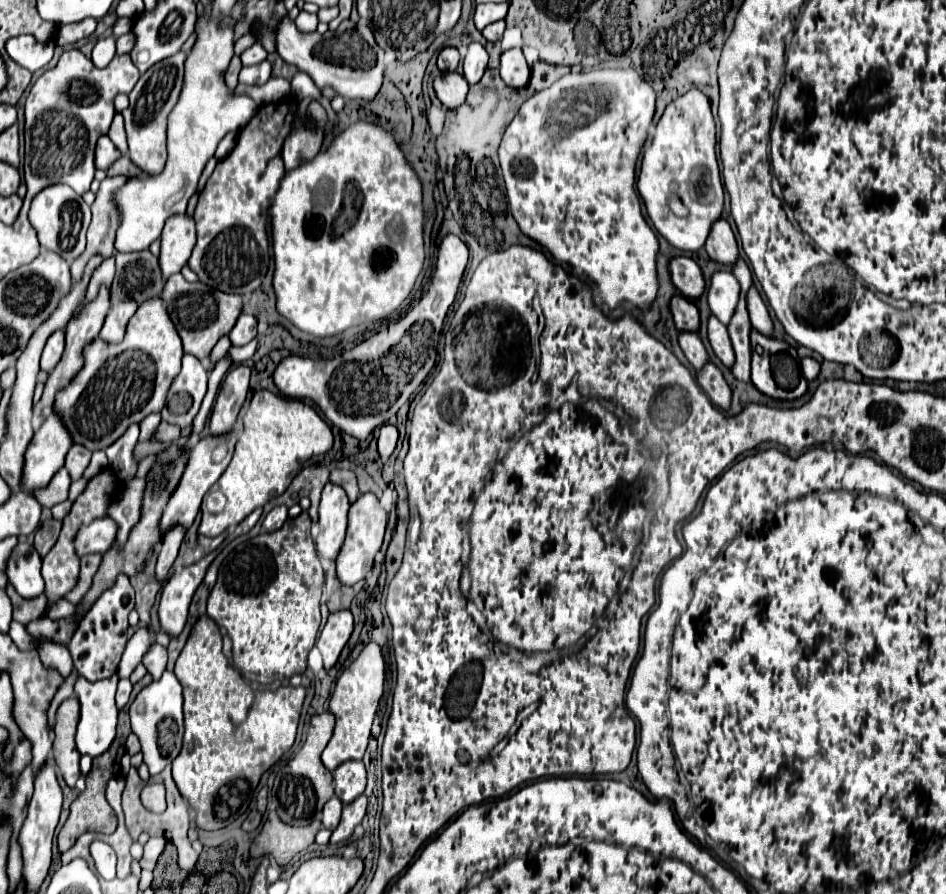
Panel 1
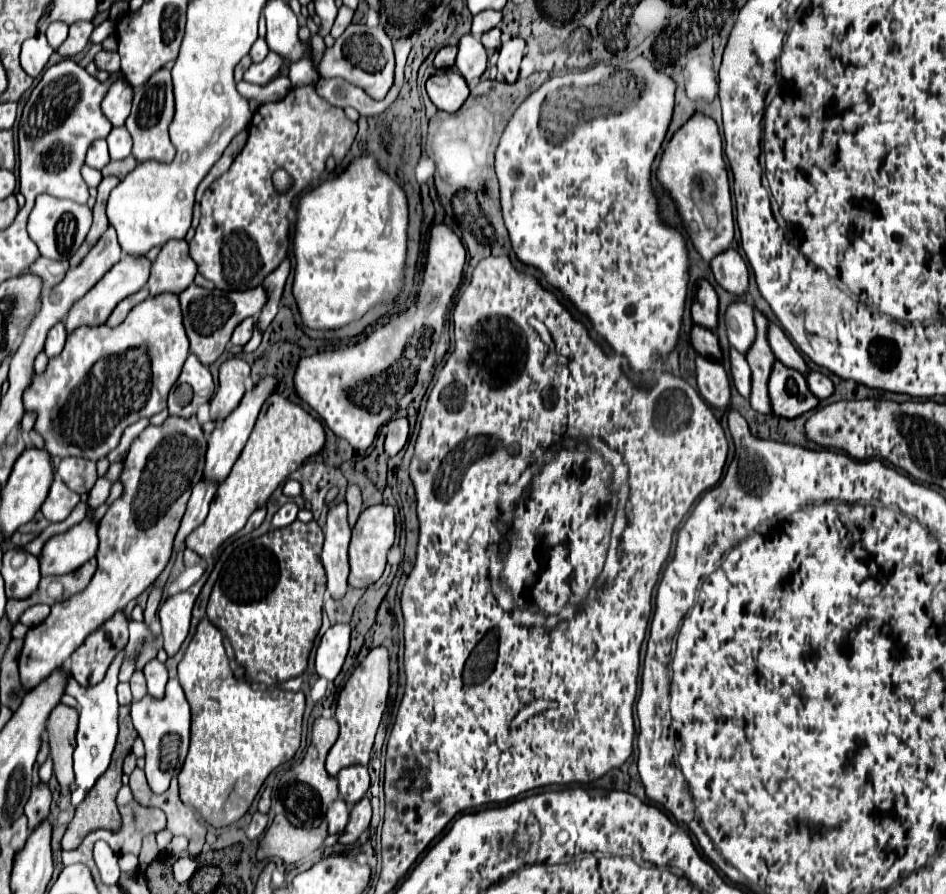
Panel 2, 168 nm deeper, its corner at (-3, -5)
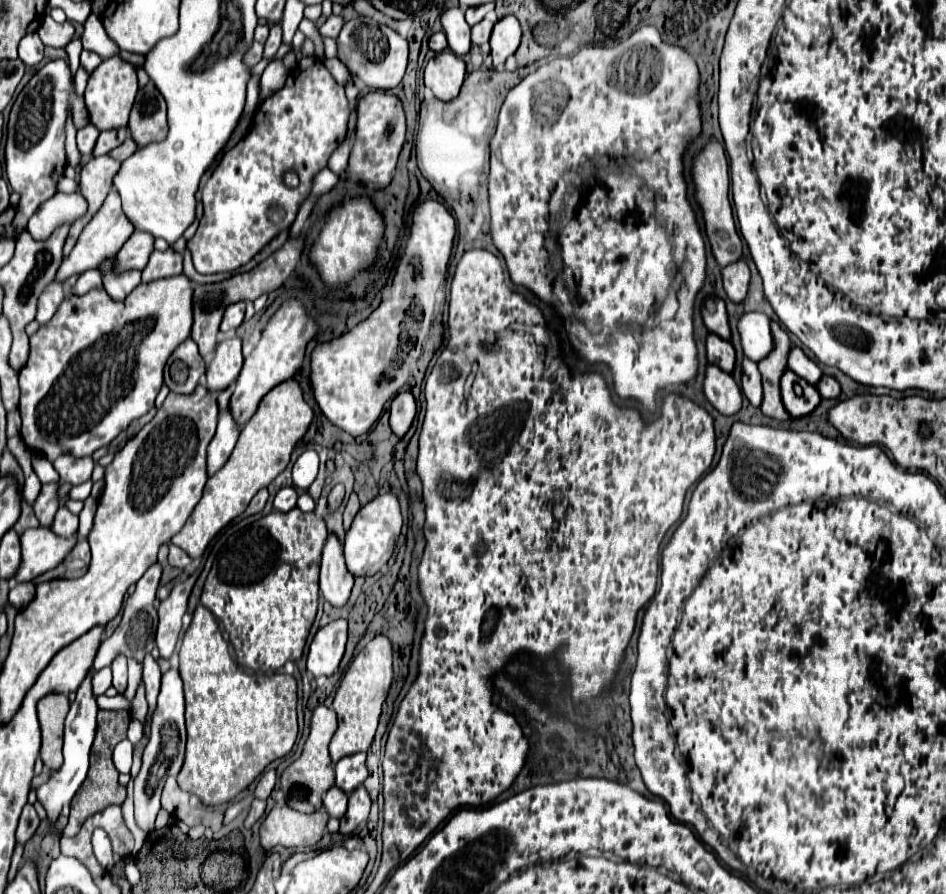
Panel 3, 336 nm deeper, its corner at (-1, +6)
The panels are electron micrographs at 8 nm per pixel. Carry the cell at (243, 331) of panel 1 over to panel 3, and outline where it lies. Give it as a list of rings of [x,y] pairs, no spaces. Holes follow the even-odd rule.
[[[245,302],[229,304],[221,320],[221,332],[233,332],[243,322],[243,314],[245,314]]]

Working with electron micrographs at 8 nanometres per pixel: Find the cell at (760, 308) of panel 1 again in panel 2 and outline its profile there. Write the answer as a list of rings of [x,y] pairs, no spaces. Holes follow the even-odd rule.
[[[769,323],[767,341],[771,345],[771,351],[775,353],[775,357],[781,363],[785,363],[785,365],[789,365],[789,367],[793,367],[793,369],[797,369],[801,373],[807,373],[809,371],[809,367],[805,365],[805,361],[799,355],[799,351],[793,347],[793,343],[787,339],[787,335],[777,325],[773,325],[773,323]]]

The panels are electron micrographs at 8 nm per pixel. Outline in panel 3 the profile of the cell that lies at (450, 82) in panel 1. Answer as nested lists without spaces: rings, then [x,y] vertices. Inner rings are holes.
[[[451,50],[439,52],[425,66],[425,86],[439,100],[455,98],[455,94],[459,94],[463,78],[465,78],[465,62]]]

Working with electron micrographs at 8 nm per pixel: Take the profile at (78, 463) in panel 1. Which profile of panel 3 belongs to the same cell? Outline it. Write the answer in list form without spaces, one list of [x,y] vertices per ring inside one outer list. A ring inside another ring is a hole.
[[[63,454],[53,462],[57,474],[61,476],[61,482],[69,482],[69,484],[83,484],[91,478],[93,472],[93,458],[85,456],[85,458],[71,458],[71,454]]]

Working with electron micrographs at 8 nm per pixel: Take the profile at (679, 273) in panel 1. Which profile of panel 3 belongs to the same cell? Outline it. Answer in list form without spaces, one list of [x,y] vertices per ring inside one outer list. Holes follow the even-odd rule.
[[[707,298],[703,304],[703,320],[709,332],[717,334],[723,340],[731,338],[731,328],[727,322],[727,312],[725,312],[725,302],[719,298]]]

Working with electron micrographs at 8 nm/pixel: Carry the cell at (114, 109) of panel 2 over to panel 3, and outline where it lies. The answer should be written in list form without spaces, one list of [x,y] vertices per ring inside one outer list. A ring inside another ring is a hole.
[[[111,56],[103,60],[89,76],[87,90],[85,90],[85,106],[89,112],[89,120],[99,130],[117,130],[125,128],[129,122],[129,112],[135,102],[139,84],[137,84],[137,70],[131,62],[121,60],[119,56]]]

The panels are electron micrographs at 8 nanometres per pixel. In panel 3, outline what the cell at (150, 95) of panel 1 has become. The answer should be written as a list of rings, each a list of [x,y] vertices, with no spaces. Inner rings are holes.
[[[149,82],[139,90],[135,106],[131,110],[129,130],[139,146],[159,142],[167,136],[167,108],[163,96]]]

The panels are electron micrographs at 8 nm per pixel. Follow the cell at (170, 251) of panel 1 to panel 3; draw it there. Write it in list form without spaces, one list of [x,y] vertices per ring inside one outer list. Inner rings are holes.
[[[171,248],[167,252],[155,250],[149,258],[149,264],[143,268],[143,282],[153,282],[183,272],[183,256],[175,254]]]

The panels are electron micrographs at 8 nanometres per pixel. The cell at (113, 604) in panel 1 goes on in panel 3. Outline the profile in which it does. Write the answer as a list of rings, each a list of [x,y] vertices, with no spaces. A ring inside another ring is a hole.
[[[91,672],[87,674],[85,682],[79,686],[77,690],[77,698],[71,704],[71,710],[67,714],[65,720],[65,736],[63,736],[63,766],[59,770],[53,770],[49,780],[37,790],[37,800],[43,804],[45,812],[47,812],[47,820],[49,826],[53,826],[63,810],[65,804],[71,802],[71,798],[75,796],[75,792],[79,790],[79,786],[83,784],[87,770],[89,770],[89,752],[91,752],[91,744],[95,738],[95,728],[97,728],[97,704],[95,704],[95,696],[91,694]]]

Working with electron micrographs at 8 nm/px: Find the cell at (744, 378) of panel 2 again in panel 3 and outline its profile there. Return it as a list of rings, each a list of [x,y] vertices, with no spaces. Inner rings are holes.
[[[749,358],[743,360],[743,378],[741,378],[741,388],[747,400],[759,408],[763,400],[763,388],[761,388],[761,374],[757,370],[757,364],[751,362]]]

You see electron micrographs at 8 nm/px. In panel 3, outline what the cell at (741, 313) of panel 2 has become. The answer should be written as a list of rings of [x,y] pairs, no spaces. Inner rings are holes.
[[[749,312],[739,320],[739,334],[743,352],[753,362],[761,362],[773,350],[771,320],[765,314]]]

